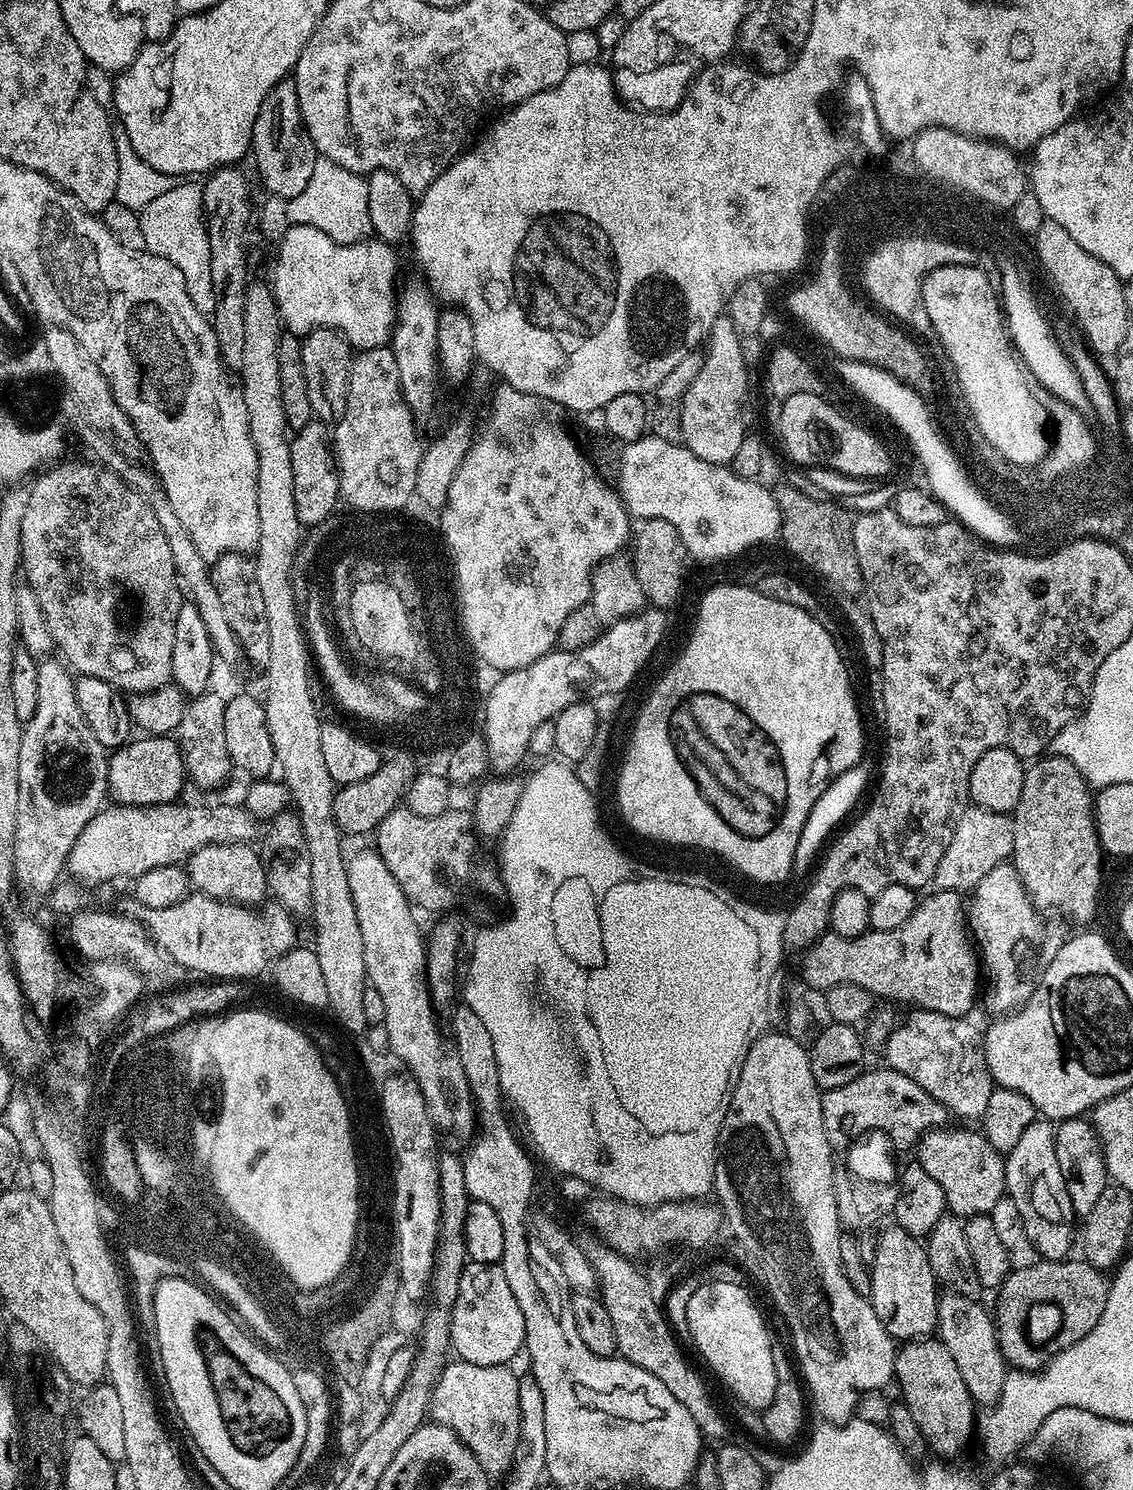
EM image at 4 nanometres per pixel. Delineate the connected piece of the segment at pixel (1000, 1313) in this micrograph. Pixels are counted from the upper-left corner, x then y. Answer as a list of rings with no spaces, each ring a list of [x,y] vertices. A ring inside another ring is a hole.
[[[1040,1258],[1037,1261],[1037,1264],[1028,1264],[1025,1268],[1013,1267],[995,1293],[994,1323],[1000,1349],[1009,1365],[1025,1372],[1043,1368],[1062,1350],[1074,1346],[1074,1342],[1086,1338],[1086,1334],[1090,1334],[1090,1330],[1098,1326],[1102,1310],[1106,1310],[1110,1283],[1109,1277],[1101,1269],[1087,1262],[1075,1264],[1072,1258]],[[1043,1304],[1053,1304],[1060,1311],[1060,1329],[1049,1340],[1036,1340],[1032,1344],[1032,1336],[1040,1332],[1040,1312],[1036,1308]]]

